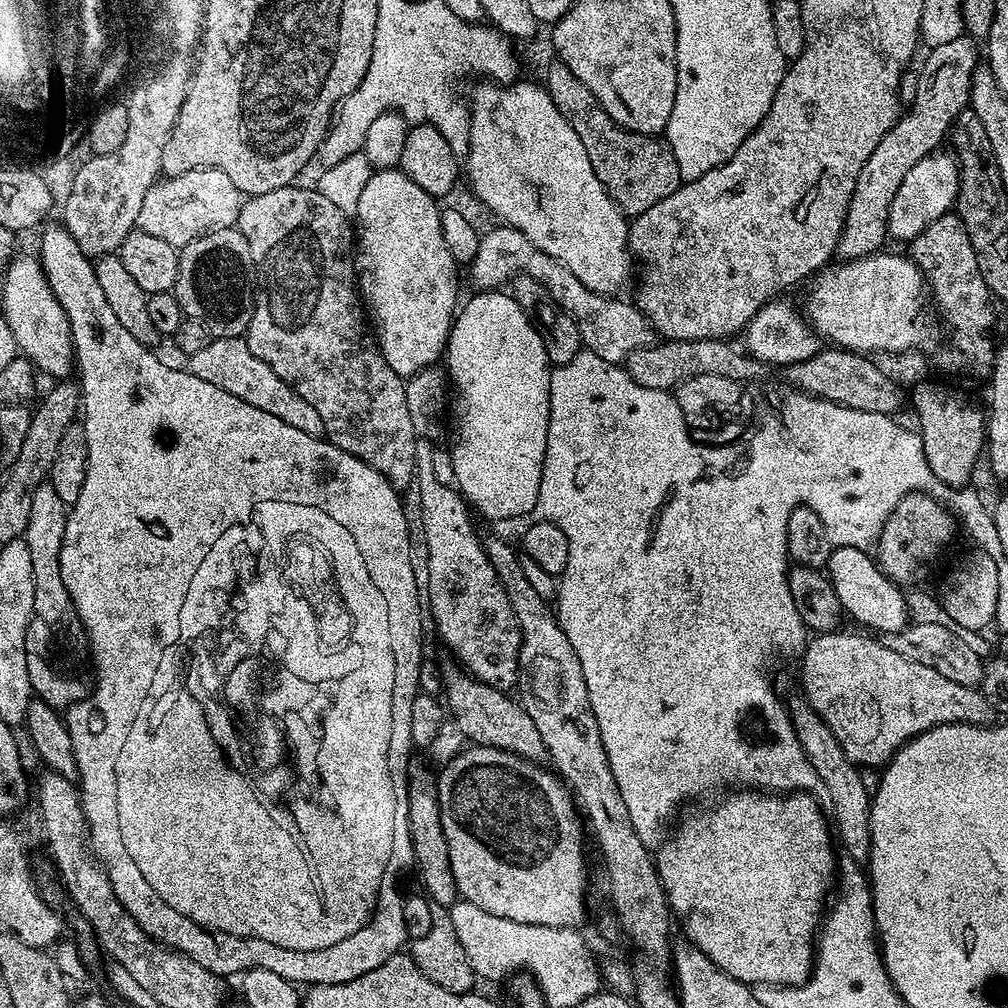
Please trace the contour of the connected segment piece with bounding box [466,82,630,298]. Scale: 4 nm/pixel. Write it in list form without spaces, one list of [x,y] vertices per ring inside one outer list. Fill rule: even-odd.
[[[512,82],[507,86],[486,83],[478,85],[470,99],[470,130],[466,133],[468,188],[497,221],[526,234],[538,250],[562,262],[582,286],[609,298],[623,293],[620,291],[628,280],[630,261],[626,251],[629,221],[613,202],[598,174],[594,174],[590,154],[586,154],[586,146],[574,134],[574,126],[562,118],[562,110],[554,106],[548,89],[539,83]]]

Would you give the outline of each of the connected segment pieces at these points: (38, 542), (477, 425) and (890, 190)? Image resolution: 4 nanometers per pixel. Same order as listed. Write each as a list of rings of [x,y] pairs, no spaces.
[[[37,483],[30,498],[30,518],[24,531],[23,540],[30,546],[30,562],[34,566],[34,615],[41,619],[50,634],[65,633],[66,628],[75,627],[78,619],[70,594],[62,582],[60,569],[60,551],[62,538],[66,534],[66,522],[70,508],[54,494],[51,483]]]
[[[484,290],[476,296],[468,305],[461,307],[457,311],[453,322],[452,331],[448,333],[446,345],[446,360],[448,356],[447,375],[450,377],[451,387],[460,395],[460,413],[456,420],[456,441],[450,444],[450,451],[454,458],[454,478],[456,488],[465,501],[477,513],[489,516],[492,520],[508,520],[511,516],[528,516],[534,510],[538,502],[538,486],[542,482],[542,466],[546,458],[546,438],[548,437],[548,419],[550,418],[550,378],[552,368],[548,362],[546,346],[542,346],[542,338],[536,332],[536,327],[529,320],[527,314],[518,306],[518,302],[507,291],[504,290]]]
[[[965,34],[927,53],[924,69],[918,72],[918,94],[897,119],[896,125],[884,135],[882,142],[874,146],[874,154],[866,158],[866,166],[862,166],[862,174],[858,174],[850,206],[846,210],[844,233],[836,247],[836,256],[841,261],[874,256],[885,247],[884,240],[889,239],[890,206],[894,203],[894,194],[898,194],[898,186],[902,186],[906,173],[916,163],[937,151],[943,140],[945,143],[952,131],[952,123],[969,107],[972,79],[978,67],[976,44],[973,37]]]

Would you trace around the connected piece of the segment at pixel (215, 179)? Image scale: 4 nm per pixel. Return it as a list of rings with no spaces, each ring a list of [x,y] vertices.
[[[195,168],[186,174],[157,179],[150,190],[146,190],[136,228],[154,234],[154,238],[162,238],[162,242],[170,242],[170,246],[179,250],[214,230],[235,228],[241,203],[242,193],[238,186],[234,186],[222,170]]]

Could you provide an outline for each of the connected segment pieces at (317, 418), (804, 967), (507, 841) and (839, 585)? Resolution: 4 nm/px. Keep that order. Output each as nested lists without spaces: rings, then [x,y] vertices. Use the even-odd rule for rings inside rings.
[[[235,336],[234,338],[214,338],[202,351],[187,357],[187,371],[193,372],[202,382],[214,382],[218,390],[226,390],[226,394],[234,394],[234,398],[242,398],[242,402],[250,402],[250,406],[258,406],[258,410],[266,410],[266,414],[274,414],[286,426],[295,426],[302,430],[302,434],[323,437],[325,435],[322,414],[306,402],[290,387],[262,358],[256,357],[250,350],[247,339]]]
[[[736,790],[725,795],[721,804],[713,806],[709,812],[696,812],[688,816],[676,828],[673,840],[665,839],[659,845],[660,853],[655,853],[656,872],[668,896],[668,906],[671,915],[680,923],[684,931],[683,939],[694,944],[714,966],[718,966],[730,978],[738,978],[738,982],[749,986],[795,986],[804,984],[812,974],[812,965],[816,955],[818,929],[822,924],[822,917],[826,912],[826,905],[830,900],[830,893],[834,888],[834,877],[838,872],[838,856],[832,853],[834,832],[830,827],[829,817],[820,809],[815,795],[807,792],[789,792],[787,794],[769,794],[763,790]]]
[[[490,746],[465,747],[464,751],[458,753],[450,763],[443,765],[438,781],[442,830],[445,831],[446,843],[449,847],[450,870],[453,871],[454,882],[457,883],[459,899],[468,900],[478,910],[486,910],[486,914],[494,914],[498,918],[510,918],[510,922],[522,922],[534,926],[579,929],[580,923],[584,920],[584,895],[588,892],[588,860],[584,857],[585,829],[578,815],[578,805],[568,785],[555,771],[545,768],[535,760],[527,760],[513,752],[498,750]]]
[[[837,545],[828,560],[826,572],[849,619],[852,617],[883,634],[899,632],[907,627],[910,617],[903,589],[895,581],[889,580],[865,549]]]

